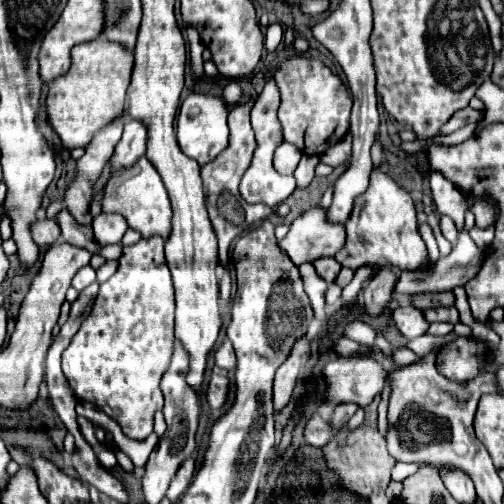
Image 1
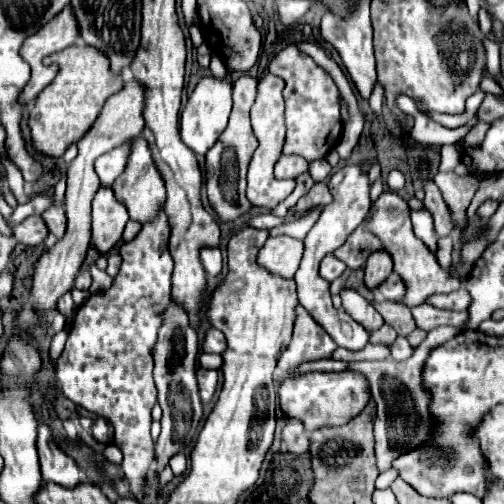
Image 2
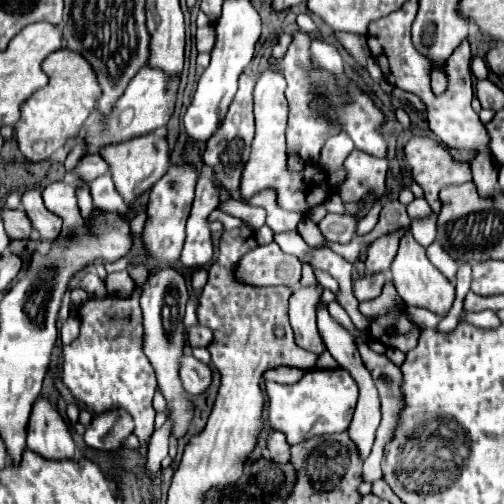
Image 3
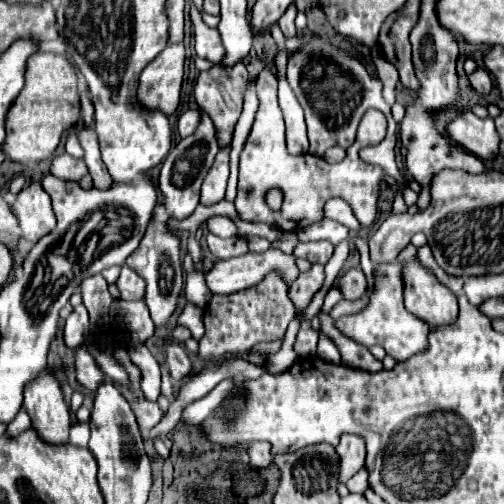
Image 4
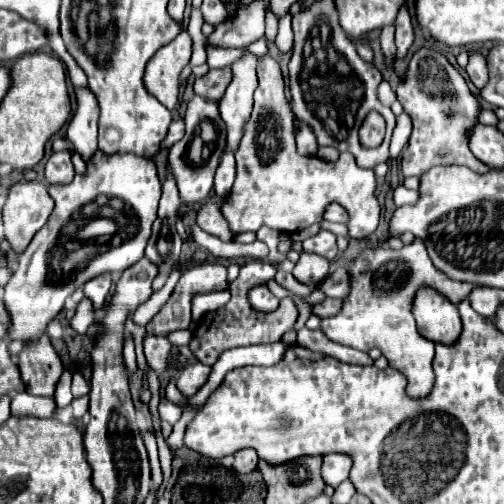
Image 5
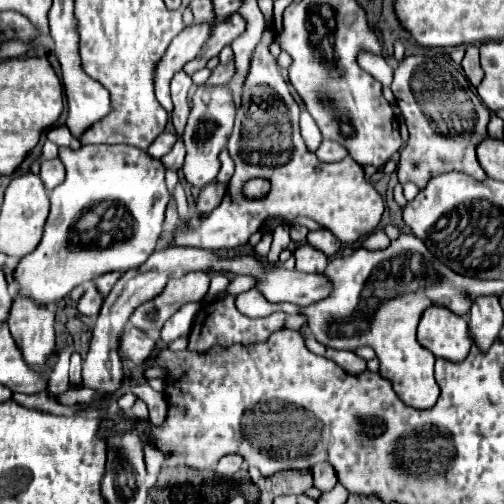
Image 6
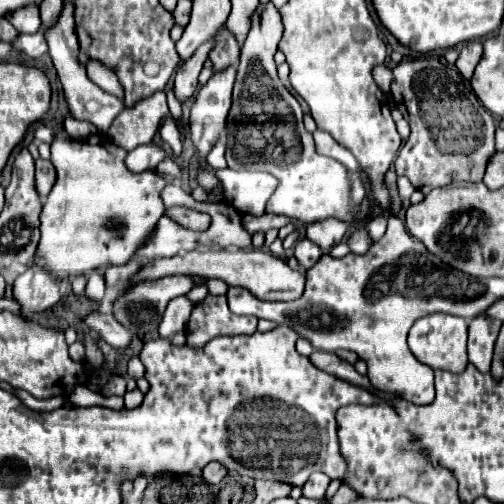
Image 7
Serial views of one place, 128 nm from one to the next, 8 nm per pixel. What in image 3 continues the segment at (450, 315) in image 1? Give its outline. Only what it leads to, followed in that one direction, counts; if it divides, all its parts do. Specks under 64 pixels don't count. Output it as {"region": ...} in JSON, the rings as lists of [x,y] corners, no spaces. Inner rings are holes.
{"region":[[[408,308],[408,314],[412,316],[412,320],[414,320],[420,328],[428,328],[428,326],[436,328],[436,326],[438,326],[438,322],[442,320],[440,316],[432,314],[432,312],[424,310],[424,308]],[[484,310],[484,312],[466,312],[466,316],[462,314],[460,318],[468,320],[470,324],[474,326],[480,326],[480,328],[498,328],[500,326],[500,318],[492,312],[492,310]]]}

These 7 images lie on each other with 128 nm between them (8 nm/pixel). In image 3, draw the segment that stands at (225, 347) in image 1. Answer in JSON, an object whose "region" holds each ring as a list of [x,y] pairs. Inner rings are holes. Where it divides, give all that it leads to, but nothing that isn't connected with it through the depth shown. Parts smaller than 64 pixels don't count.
{"region":[[[192,326],[186,330],[188,332],[188,344],[194,348],[194,346],[208,346],[210,340],[212,340],[212,332],[206,328],[206,326]]]}

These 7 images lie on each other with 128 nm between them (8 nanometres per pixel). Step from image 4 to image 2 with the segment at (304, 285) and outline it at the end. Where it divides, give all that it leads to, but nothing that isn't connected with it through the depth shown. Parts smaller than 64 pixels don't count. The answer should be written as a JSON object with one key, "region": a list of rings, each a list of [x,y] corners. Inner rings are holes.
{"region":[[[296,306],[296,322],[294,322],[294,336],[288,346],[288,350],[280,356],[278,368],[290,370],[292,366],[306,362],[306,360],[320,360],[328,358],[336,350],[336,344],[332,338],[322,330],[316,320],[308,312],[304,312],[304,306]]]}

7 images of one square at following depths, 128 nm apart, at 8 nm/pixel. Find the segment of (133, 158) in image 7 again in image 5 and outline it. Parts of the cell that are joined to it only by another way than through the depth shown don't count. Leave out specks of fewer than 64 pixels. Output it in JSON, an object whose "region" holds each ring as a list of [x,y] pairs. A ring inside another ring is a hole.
{"region":[[[184,120],[172,122],[170,128],[168,128],[168,136],[166,136],[166,140],[164,140],[164,150],[172,148],[172,144],[176,144],[182,136],[184,136]]]}

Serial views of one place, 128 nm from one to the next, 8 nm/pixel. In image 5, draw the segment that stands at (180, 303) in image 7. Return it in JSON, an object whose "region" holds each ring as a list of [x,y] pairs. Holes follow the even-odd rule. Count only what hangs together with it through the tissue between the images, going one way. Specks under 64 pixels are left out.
{"region":[[[186,328],[186,330],[176,330],[176,332],[168,332],[168,334],[166,334],[166,338],[170,340],[170,344],[172,344],[172,346],[182,346],[182,344],[188,344],[192,336],[193,333],[190,328]]]}

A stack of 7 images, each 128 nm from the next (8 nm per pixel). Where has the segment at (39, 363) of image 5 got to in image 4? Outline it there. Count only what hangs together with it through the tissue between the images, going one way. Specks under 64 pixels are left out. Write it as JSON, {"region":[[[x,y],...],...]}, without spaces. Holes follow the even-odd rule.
{"region":[[[50,368],[24,388],[24,408],[32,416],[32,428],[36,428],[42,440],[52,444],[68,442],[68,406],[64,402],[62,386]]]}

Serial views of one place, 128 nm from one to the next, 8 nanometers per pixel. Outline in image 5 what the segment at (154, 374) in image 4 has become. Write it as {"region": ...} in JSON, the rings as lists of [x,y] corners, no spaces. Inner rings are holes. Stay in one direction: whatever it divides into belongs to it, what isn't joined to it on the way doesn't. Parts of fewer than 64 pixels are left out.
{"region":[[[132,334],[126,336],[126,344],[124,344],[124,362],[126,362],[126,368],[130,372],[136,370],[136,364],[134,364],[134,340],[132,340]]]}

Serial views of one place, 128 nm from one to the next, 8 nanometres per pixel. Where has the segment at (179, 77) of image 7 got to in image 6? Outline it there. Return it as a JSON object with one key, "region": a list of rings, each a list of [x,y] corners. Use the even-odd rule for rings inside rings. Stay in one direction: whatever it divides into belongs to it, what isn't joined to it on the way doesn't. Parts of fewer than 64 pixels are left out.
{"region":[[[232,14],[228,20],[216,24],[216,26],[212,28],[210,38],[204,42],[200,54],[198,54],[192,62],[188,62],[188,64],[184,66],[184,72],[188,72],[188,76],[192,76],[196,70],[204,68],[210,58],[218,56],[224,46],[228,46],[234,38],[238,38],[238,36],[244,32],[244,26],[246,26],[246,24],[244,24],[244,18],[242,18],[240,14]]]}

